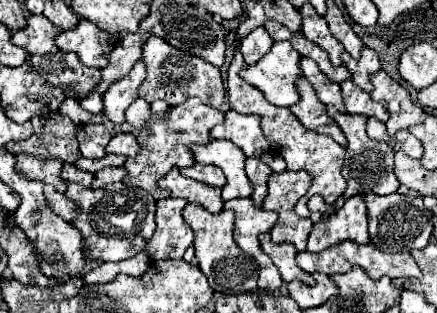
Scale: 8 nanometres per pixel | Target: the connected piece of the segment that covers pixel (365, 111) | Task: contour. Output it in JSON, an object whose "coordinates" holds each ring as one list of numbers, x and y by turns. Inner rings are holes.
{"coordinates":[[344,81,340,83,342,87,342,95,344,95,344,105,346,111,352,115,366,115,366,117,376,117,378,121,386,123,388,121,388,111,384,109,384,105,376,103,366,91,362,91,358,85,354,85,352,81]]}

